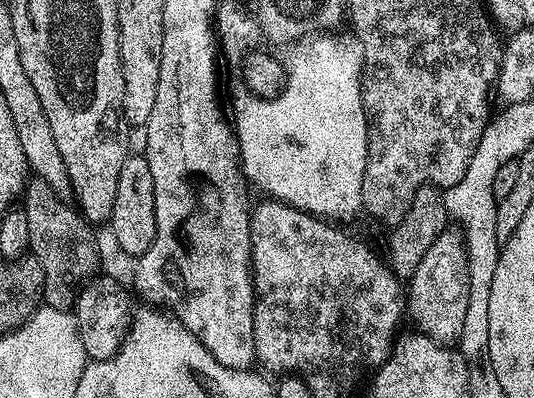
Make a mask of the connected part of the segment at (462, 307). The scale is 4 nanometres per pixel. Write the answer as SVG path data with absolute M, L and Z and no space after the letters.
M440 234L432 245L428 245L428 253L420 257L420 265L416 265L414 274L409 276L408 290L405 292L408 319L414 322L413 330L446 346L457 344L468 310L466 247L457 234L450 234Z

